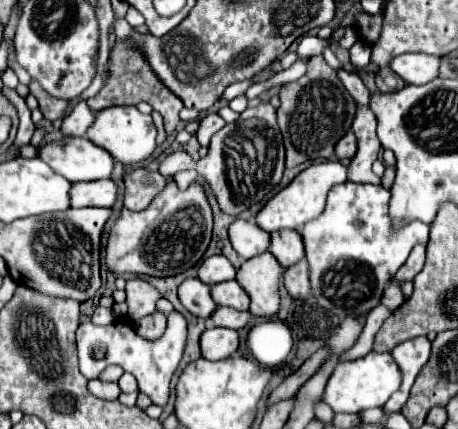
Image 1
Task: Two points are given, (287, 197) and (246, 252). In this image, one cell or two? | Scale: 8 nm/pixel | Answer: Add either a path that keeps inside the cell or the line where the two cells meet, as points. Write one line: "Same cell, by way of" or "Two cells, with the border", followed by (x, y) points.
Two cells, with the border (254, 221), (255, 223), (257, 223), (258, 226), (260, 226), (260, 228), (262, 228), (262, 230), (271, 233)

